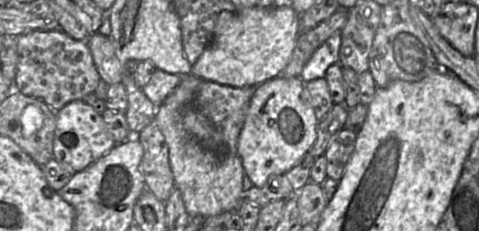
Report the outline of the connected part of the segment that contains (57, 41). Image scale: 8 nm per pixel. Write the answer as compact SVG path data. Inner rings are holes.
M61 29L33 30L19 36L16 89L43 100L52 110L59 111L71 101L95 92L100 80L88 41L76 40Z

